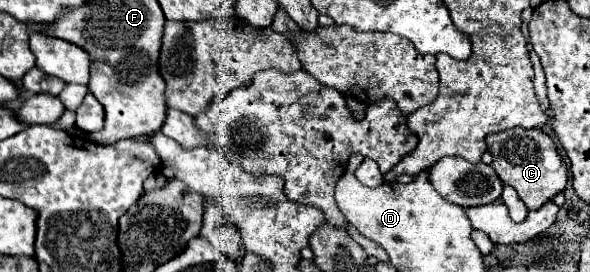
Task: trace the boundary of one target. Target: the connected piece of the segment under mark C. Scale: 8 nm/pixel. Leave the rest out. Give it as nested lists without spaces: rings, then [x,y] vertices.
[[[511,128],[487,136],[487,150],[493,156],[493,168],[503,184],[517,190],[519,198],[529,210],[539,210],[545,202],[553,200],[555,194],[567,186],[567,166],[559,156],[555,142],[539,128]]]

